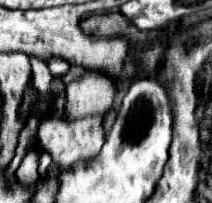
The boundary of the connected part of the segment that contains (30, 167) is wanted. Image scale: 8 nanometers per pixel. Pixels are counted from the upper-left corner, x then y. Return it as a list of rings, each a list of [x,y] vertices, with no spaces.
[[[29,148],[27,156],[23,158],[19,170],[17,170],[17,180],[23,186],[32,186],[39,179],[38,173],[39,148]]]

